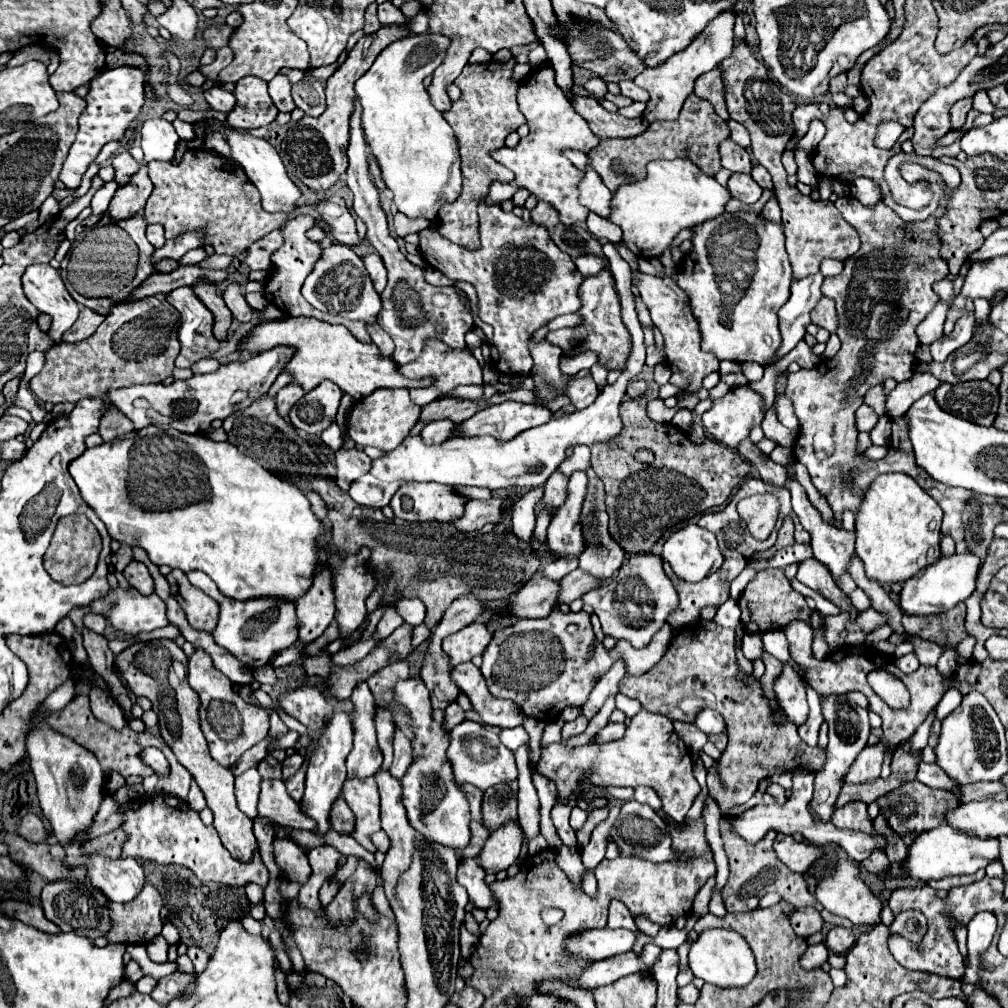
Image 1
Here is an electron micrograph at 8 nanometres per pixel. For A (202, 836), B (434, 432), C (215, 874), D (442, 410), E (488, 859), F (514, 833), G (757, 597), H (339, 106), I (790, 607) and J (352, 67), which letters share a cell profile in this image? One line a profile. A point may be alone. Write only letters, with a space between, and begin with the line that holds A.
A C
B
D
E F
G I
H J

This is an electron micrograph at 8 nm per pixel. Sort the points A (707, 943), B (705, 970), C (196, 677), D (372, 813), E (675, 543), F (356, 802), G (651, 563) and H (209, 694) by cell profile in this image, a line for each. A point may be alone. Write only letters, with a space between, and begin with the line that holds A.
A B
C H
D F
E
G

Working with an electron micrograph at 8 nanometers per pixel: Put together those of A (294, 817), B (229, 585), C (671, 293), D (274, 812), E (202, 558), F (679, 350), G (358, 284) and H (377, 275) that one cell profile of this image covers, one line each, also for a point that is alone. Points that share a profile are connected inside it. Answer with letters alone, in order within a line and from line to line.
A D
B E
C F
G
H

